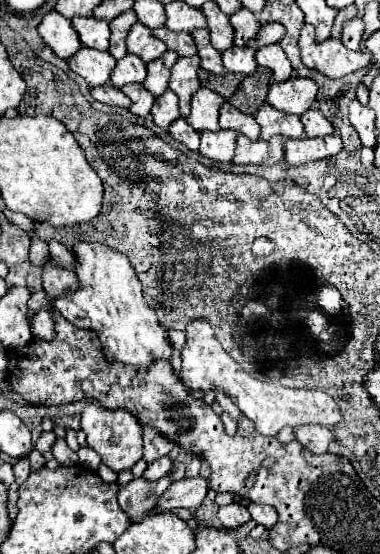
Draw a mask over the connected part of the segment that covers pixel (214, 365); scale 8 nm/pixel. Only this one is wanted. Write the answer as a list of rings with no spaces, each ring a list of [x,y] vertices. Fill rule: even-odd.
[[[203,318],[191,320],[185,328],[187,344],[181,350],[181,380],[191,390],[213,390],[213,392],[225,392],[233,404],[255,424],[255,430],[263,436],[275,436],[283,426],[301,426],[301,424],[321,424],[321,426],[335,426],[343,420],[339,406],[335,400],[323,392],[323,390],[307,390],[307,388],[295,388],[295,386],[283,386],[279,384],[281,374],[277,376],[277,384],[269,380],[259,380],[253,374],[247,374],[221,346],[215,332],[211,330],[211,324]]]

